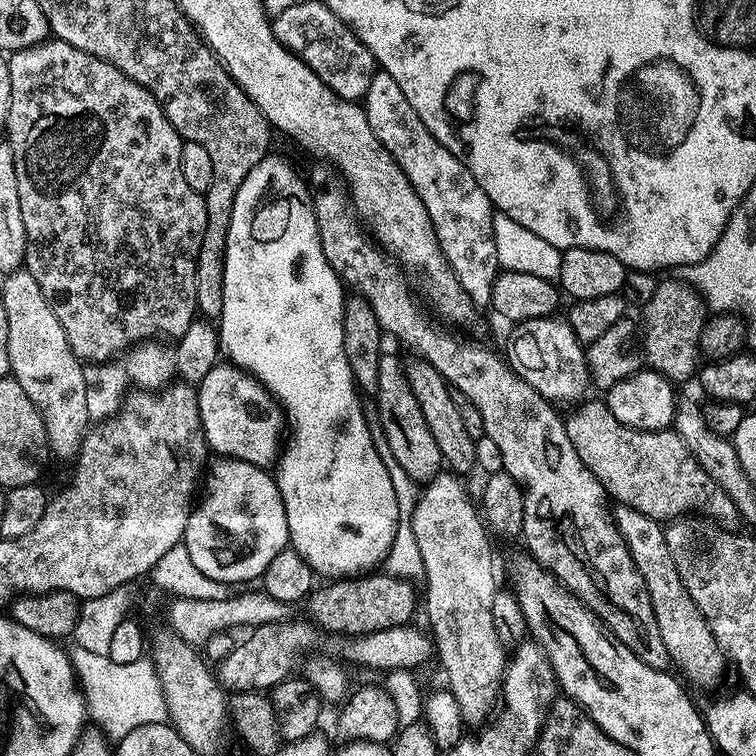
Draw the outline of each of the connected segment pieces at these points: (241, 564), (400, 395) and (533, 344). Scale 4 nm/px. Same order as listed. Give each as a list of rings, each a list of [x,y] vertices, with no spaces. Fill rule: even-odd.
[[[213,459],[207,465],[202,495],[195,501],[186,522],[182,542],[186,550],[190,550],[194,566],[198,566],[206,578],[233,586],[240,586],[243,580],[259,581],[274,554],[290,544],[286,506],[273,473],[250,462]]]
[[[381,355],[378,362],[378,390],[374,398],[380,402],[383,443],[394,454],[394,462],[398,462],[414,481],[431,480],[441,471],[444,459],[438,450],[438,442],[434,442],[434,434],[430,434],[430,426],[426,426],[418,398],[414,398],[414,390],[410,390],[408,370],[403,359],[400,361],[396,356]]]
[[[559,315],[547,316],[515,325],[512,345],[506,351],[506,359],[513,370],[523,380],[530,382],[530,386],[534,386],[542,398],[556,406],[572,404],[580,399],[583,401],[589,395],[588,388],[590,389],[585,345],[580,345],[575,330],[560,319]]]

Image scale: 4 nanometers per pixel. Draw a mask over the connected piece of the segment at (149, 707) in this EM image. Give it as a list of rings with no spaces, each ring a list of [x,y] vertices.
[[[77,645],[69,651],[69,656],[88,705],[89,717],[97,723],[105,739],[117,742],[139,726],[163,724],[169,719],[159,671],[151,657],[120,663]]]

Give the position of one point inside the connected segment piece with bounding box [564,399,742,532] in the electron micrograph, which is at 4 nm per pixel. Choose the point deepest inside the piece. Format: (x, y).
(655, 473)

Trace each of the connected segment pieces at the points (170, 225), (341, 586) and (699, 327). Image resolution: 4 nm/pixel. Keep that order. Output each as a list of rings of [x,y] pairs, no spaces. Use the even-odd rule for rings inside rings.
[[[45,39],[32,48],[23,48],[7,57],[10,74],[10,110],[6,125],[6,143],[14,150],[14,174],[18,174],[18,202],[22,206],[22,226],[26,226],[28,249],[24,255],[23,267],[34,274],[38,290],[50,302],[54,318],[62,322],[70,350],[82,362],[89,365],[100,364],[103,360],[112,360],[119,352],[140,344],[143,340],[152,340],[155,336],[169,336],[172,342],[190,330],[197,319],[196,295],[194,294],[194,270],[198,250],[202,246],[202,234],[206,234],[206,206],[199,192],[190,190],[186,178],[182,175],[182,146],[178,130],[166,118],[164,105],[159,104],[138,82],[134,82],[122,70],[70,46],[64,40]]]
[[[361,574],[355,578],[335,579],[328,588],[317,589],[310,598],[311,619],[317,629],[338,632],[343,638],[365,636],[378,630],[390,630],[394,626],[409,623],[418,612],[418,592],[411,579],[382,574]]]
[[[683,278],[661,279],[654,290],[654,298],[643,304],[642,312],[642,344],[646,349],[647,363],[673,382],[688,380],[691,376],[693,379],[702,364],[700,339],[710,315],[704,297]]]

